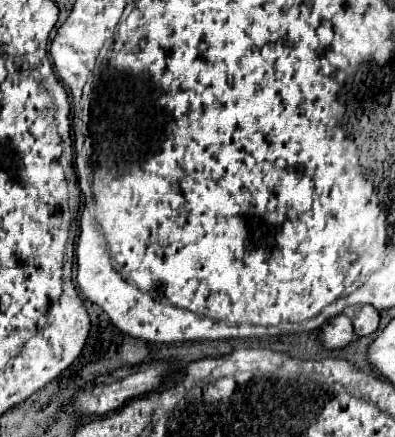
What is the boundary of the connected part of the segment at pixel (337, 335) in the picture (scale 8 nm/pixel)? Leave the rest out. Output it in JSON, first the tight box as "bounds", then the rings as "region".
{"bounds":[322,314,356,350],"region":[[[346,314],[334,316],[328,322],[328,326],[322,330],[322,342],[324,342],[324,348],[328,348],[328,350],[332,350],[332,348],[336,348],[336,350],[344,348],[354,338],[356,338],[356,332],[354,332],[352,320]]]}

